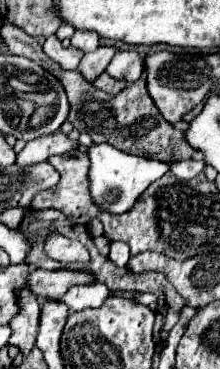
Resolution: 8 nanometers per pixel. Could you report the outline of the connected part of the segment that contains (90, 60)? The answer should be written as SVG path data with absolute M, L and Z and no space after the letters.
M100 46L98 50L84 54L84 56L82 56L82 60L80 60L78 72L80 72L88 82L94 82L94 80L98 78L98 74L102 74L102 72L106 70L108 62L112 60L112 56L114 56L116 52L118 52L116 48Z

